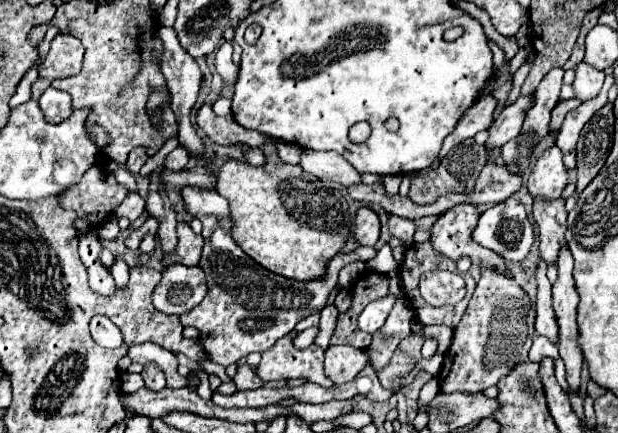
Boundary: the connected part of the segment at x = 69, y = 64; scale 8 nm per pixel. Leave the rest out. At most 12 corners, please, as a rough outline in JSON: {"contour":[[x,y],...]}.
{"contour":[[57,34],[33,84],[33,100],[55,78],[75,76],[83,62],[83,44]]}

